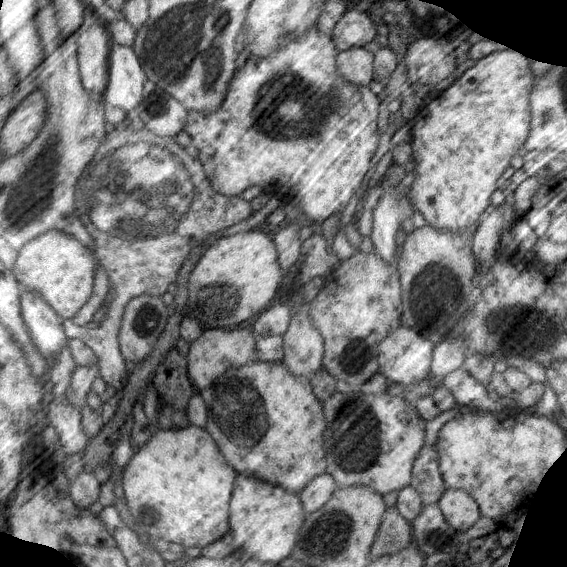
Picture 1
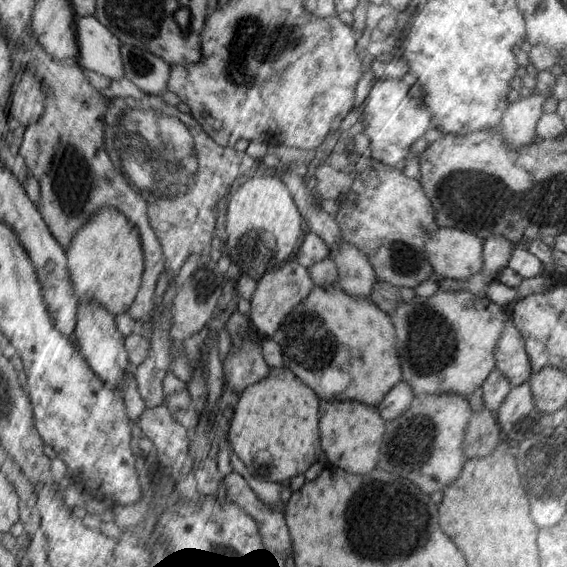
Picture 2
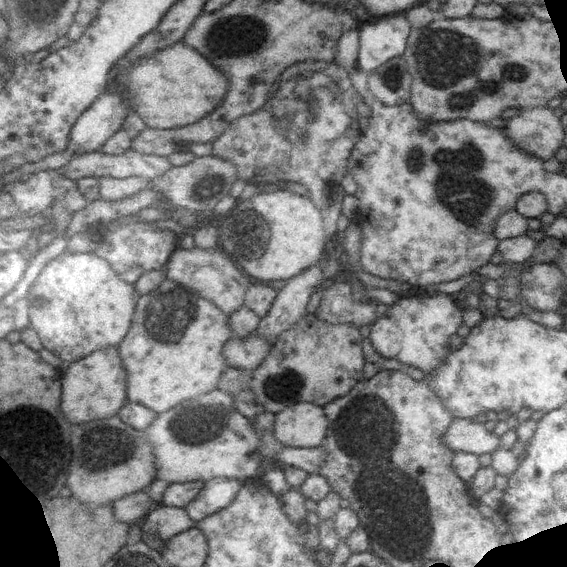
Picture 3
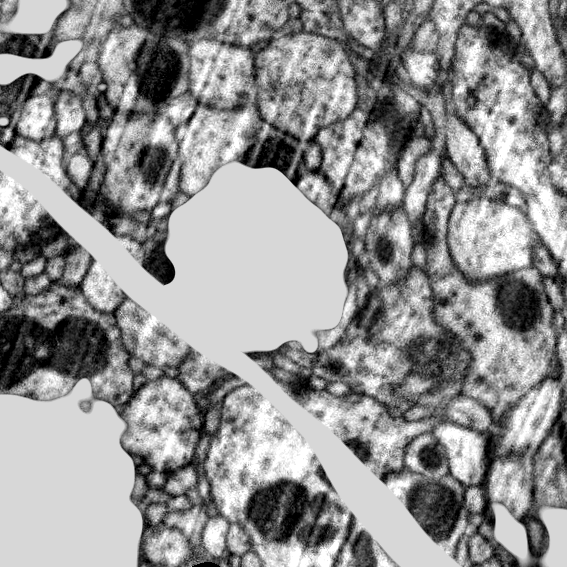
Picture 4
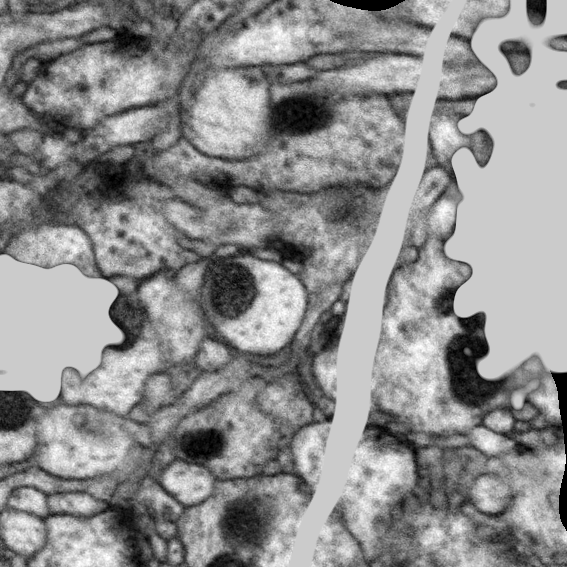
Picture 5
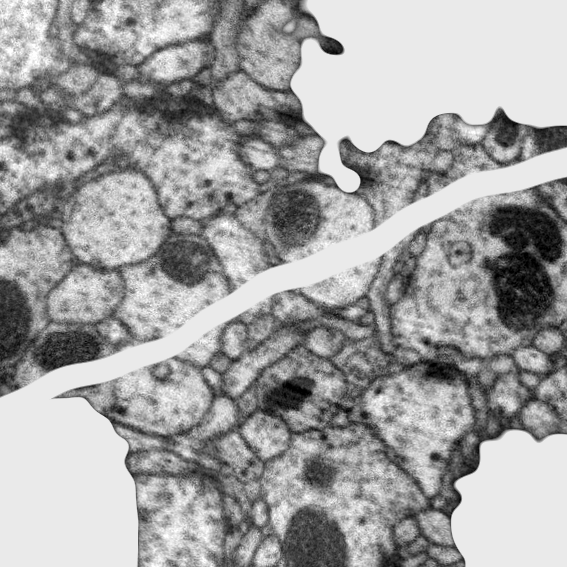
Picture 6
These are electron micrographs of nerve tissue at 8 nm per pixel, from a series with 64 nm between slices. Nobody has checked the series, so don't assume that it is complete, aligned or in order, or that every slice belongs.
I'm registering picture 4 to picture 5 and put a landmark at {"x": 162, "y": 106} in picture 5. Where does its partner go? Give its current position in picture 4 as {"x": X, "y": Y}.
{"x": 484, "y": 167}

